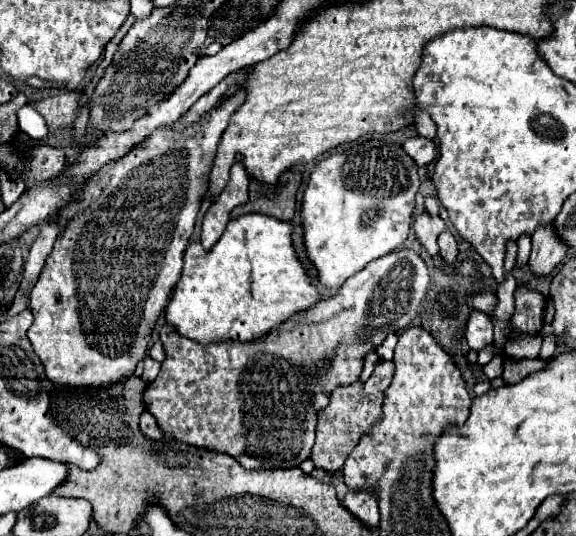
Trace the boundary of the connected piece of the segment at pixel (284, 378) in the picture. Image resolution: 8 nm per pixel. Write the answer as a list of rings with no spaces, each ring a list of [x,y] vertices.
[[[394,250],[394,252],[378,258],[376,262],[370,262],[358,274],[348,278],[344,282],[344,286],[332,298],[316,302],[312,308],[300,310],[300,314],[294,314],[294,318],[290,318],[288,322],[282,322],[276,330],[272,330],[272,334],[268,334],[268,338],[264,338],[264,342],[248,342],[248,346],[240,346],[240,342],[216,342],[216,346],[200,346],[198,342],[192,342],[190,338],[184,338],[178,332],[174,332],[174,328],[170,324],[164,324],[160,328],[160,340],[162,340],[164,350],[166,350],[166,360],[162,362],[162,368],[160,368],[160,374],[156,376],[156,380],[150,382],[148,388],[144,390],[144,404],[146,404],[148,412],[152,416],[156,416],[160,428],[178,442],[186,442],[190,446],[198,446],[198,448],[204,448],[204,450],[214,450],[214,452],[228,454],[228,456],[236,458],[246,470],[294,468],[294,466],[298,466],[302,460],[306,460],[310,456],[310,448],[314,444],[314,432],[316,432],[316,412],[326,408],[330,392],[336,386],[342,386],[342,384],[346,386],[346,384],[352,384],[352,382],[356,382],[360,378],[364,354],[368,350],[378,348],[388,332],[398,332],[398,330],[404,330],[406,326],[418,322],[418,316],[420,316],[420,312],[424,308],[424,302],[428,298],[428,286],[430,286],[430,272],[428,272],[424,260],[412,250]]]

